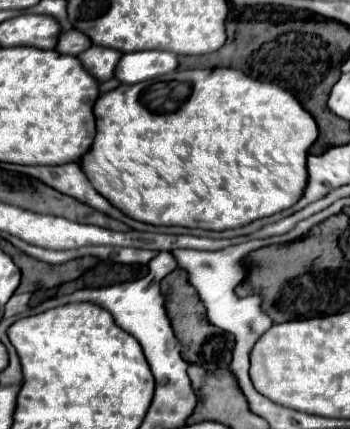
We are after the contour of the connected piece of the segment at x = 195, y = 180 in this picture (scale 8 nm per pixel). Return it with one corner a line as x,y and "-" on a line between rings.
187,69
187,71
173,71
159,79
135,83
135,85
119,85
117,89
103,93
97,97
93,105
93,115
97,123
97,139
93,147
81,157
81,169
89,175
89,183
109,199
119,211
133,217
135,221
149,223
149,225
177,225
177,227
191,227
191,229
207,229
207,231
225,231
249,225
255,219
263,219
275,213
281,213
295,205
307,185
307,149
317,139
317,123
315,119
301,107
301,103
285,89
275,83
263,83
243,75
239,69

